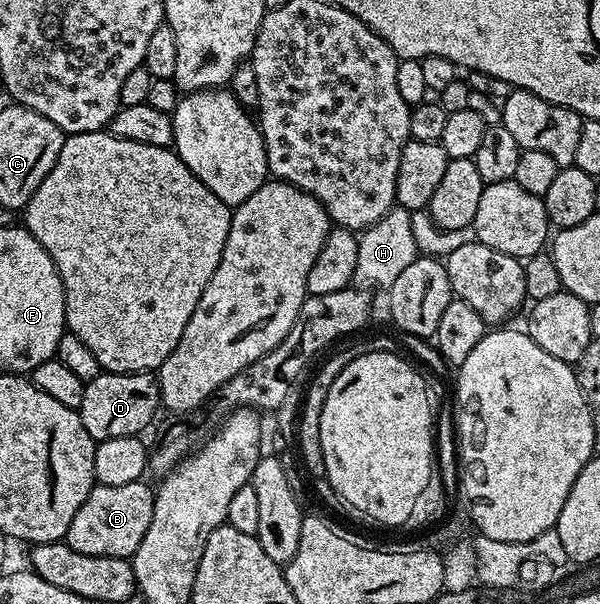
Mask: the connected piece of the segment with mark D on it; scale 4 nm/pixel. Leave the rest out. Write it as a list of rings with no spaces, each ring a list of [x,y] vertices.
[[[150,373],[97,375],[91,383],[86,384],[84,401],[80,401],[76,410],[84,429],[88,429],[96,441],[129,435],[141,436],[142,430],[153,421],[154,414],[160,411],[157,378]]]

